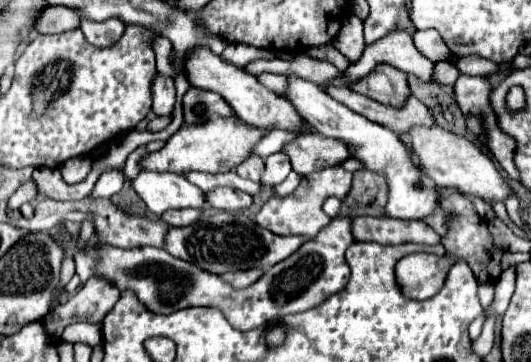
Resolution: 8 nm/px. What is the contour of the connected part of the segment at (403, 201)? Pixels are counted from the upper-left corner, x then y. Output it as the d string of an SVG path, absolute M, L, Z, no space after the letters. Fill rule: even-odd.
M285 75L287 77L287 89L281 97L285 97L299 117L303 121L309 121L309 125L315 127L319 135L325 137L337 137L341 141L347 141L353 157L367 163L367 169L371 171L383 171L387 175L389 183L389 201L385 205L385 215L395 219L423 219L425 215L431 215L431 211L439 209L437 205L437 191L435 187L427 185L429 181L419 171L419 167L413 161L413 155L407 151L407 145L399 139L397 133L389 131L387 127L381 127L377 123L367 121L359 113L353 113L349 107L341 105L339 101L333 101L321 87L315 83L297 77L297 75ZM415 183L423 183L423 187L415 187Z

